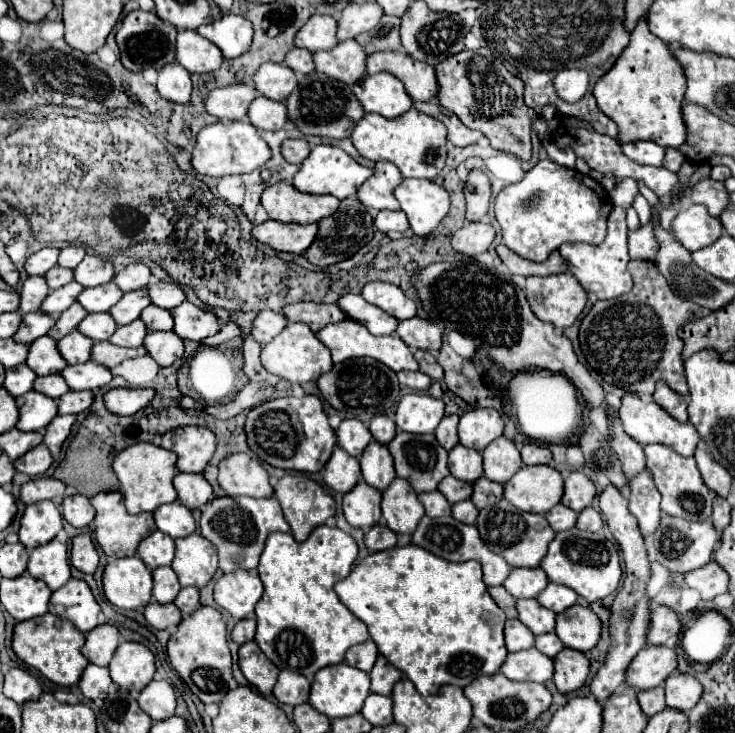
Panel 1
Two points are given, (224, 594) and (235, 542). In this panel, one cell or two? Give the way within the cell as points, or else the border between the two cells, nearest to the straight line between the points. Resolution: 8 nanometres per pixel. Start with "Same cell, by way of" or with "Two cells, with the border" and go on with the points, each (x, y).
Two cells, with the border (224, 573), (231, 573), (232, 571), (237, 570), (246, 570), (249, 572), (256, 571)

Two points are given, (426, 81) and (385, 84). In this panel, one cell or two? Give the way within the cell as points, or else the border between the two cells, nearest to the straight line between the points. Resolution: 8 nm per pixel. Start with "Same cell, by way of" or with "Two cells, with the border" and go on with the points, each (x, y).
Two cells, with the border (366, 74), (373, 75), (381, 72), (392, 74), (404, 84), (408, 95), (413, 101)

